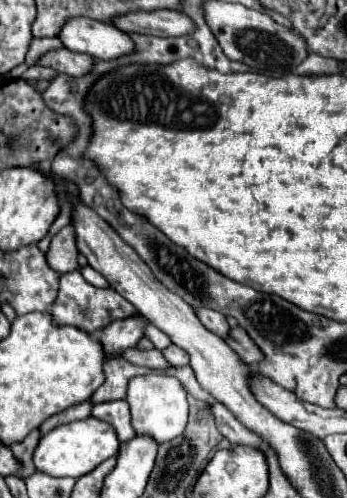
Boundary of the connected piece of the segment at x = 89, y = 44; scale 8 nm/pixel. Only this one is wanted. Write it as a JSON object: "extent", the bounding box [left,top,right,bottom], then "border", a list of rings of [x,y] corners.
{"extent":[58,17,134,59],"border":[[[88,17],[66,19],[58,39],[72,51],[88,53],[100,59],[116,59],[134,51],[132,39],[110,23]]]}

